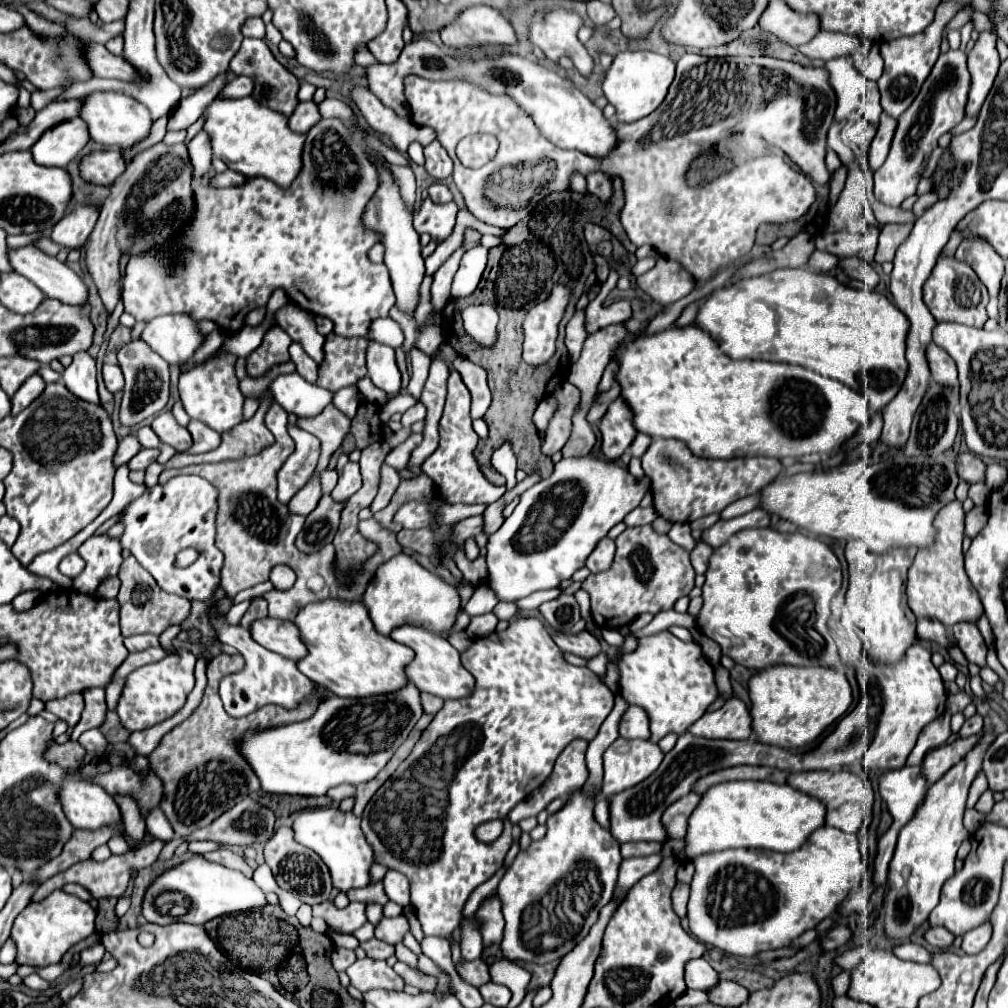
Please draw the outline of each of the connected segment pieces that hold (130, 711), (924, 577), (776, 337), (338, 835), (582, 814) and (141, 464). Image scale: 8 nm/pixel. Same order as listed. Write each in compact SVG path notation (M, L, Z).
M175 650L173 654L165 656L161 662L141 666L139 670L131 672L127 676L127 682L123 686L123 692L117 704L117 714L121 718L121 724L129 732L145 730L179 712L189 692L195 686L193 668L195 668L195 656L189 650Z
M959 500L947 504L935 520L937 540L929 550L919 550L913 566L909 568L907 598L917 618L935 618L947 628L957 622L977 622L983 616L983 604L971 586L963 568L963 532L965 512Z
M781 268L781 270L773 270L769 274L763 274L763 276L757 276L757 278L745 278L745 280L739 280L735 282L733 286L725 286L725 288L719 288L699 310L697 314L697 326L707 330L721 346L721 350L731 356L731 358L753 358L753 360L771 360L771 362L787 362L787 364L799 364L799 366L805 366L821 376L829 376L833 380L839 380L843 382L845 386L861 392L867 400L869 400L869 410L871 414L877 414L879 410L883 410L899 392L901 384L905 382L905 376L907 376L907 360L905 360L905 348L907 348L907 334L909 334L909 318L883 294L879 292L865 292L865 290L855 290L855 288L849 288L849 286L843 286L839 284L833 276L825 276L825 274L815 274L807 268Z
M339 808L301 810L293 822L293 830L295 830L297 842L317 852L321 860L327 864L333 886L339 892L349 892L353 888L369 886L375 852L373 852L373 846L365 840L365 834L361 832L361 826L359 826L359 818L355 818L353 812L341 812Z
M583 788L571 792L563 808L547 818L545 838L531 842L527 852L519 852L511 868L501 878L497 894L501 898L505 916L505 936L501 942L505 958L537 964L561 960L587 936L589 928L597 922L599 910L613 898L619 864L623 862L621 844L613 840L609 828L601 828L601 824L597 824L593 816L597 802L595 798L595 794L587 794Z
M143 448L137 456L129 460L129 470L145 470L149 464L157 462L161 450L159 448Z

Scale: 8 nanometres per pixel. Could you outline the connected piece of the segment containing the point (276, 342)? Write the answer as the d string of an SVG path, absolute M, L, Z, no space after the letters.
M279 326L269 328L267 334L263 336L261 346L247 356L247 376L259 378L259 376L265 376L275 364L289 362L291 356L287 348L291 342L293 340L289 338L289 334L283 332L283 328Z

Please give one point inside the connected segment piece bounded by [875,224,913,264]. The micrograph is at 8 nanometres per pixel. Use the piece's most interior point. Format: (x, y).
(892, 235)

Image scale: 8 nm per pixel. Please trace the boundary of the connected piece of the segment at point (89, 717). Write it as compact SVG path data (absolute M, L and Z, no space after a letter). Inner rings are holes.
M91 688L89 692L83 692L83 698L85 698L85 708L83 708L81 720L71 730L71 740L77 740L79 734L89 728L99 728L107 712L105 692L101 688Z

